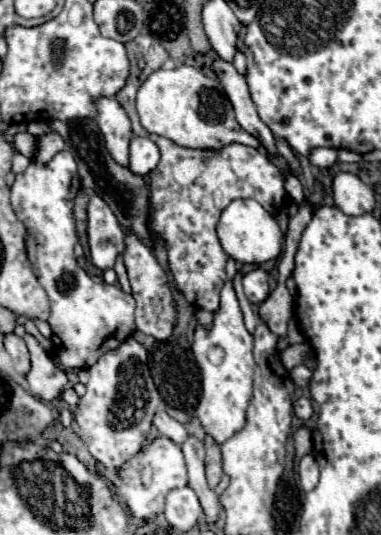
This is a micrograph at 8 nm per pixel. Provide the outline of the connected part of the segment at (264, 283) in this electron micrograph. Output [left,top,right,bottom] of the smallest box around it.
[244,269,270,303]

